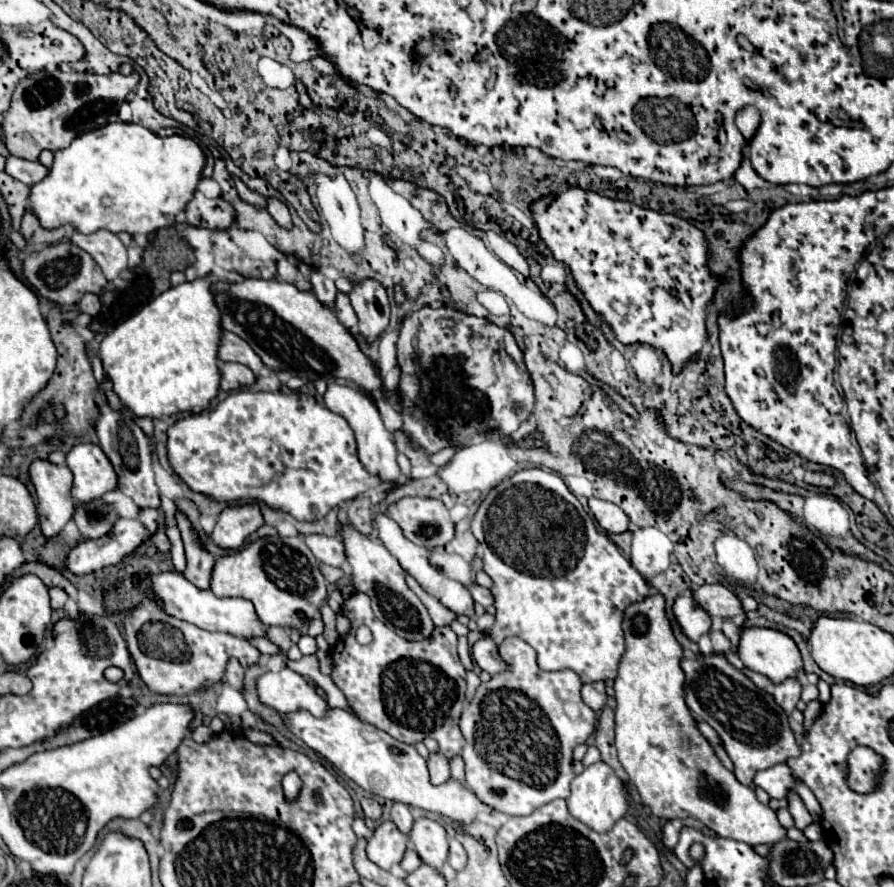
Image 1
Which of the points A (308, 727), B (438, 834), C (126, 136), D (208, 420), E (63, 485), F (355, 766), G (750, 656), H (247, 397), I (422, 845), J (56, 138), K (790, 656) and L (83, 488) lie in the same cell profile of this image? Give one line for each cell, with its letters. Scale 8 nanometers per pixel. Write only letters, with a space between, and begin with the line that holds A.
A F
B I
C
D H
E
G K
J
L

